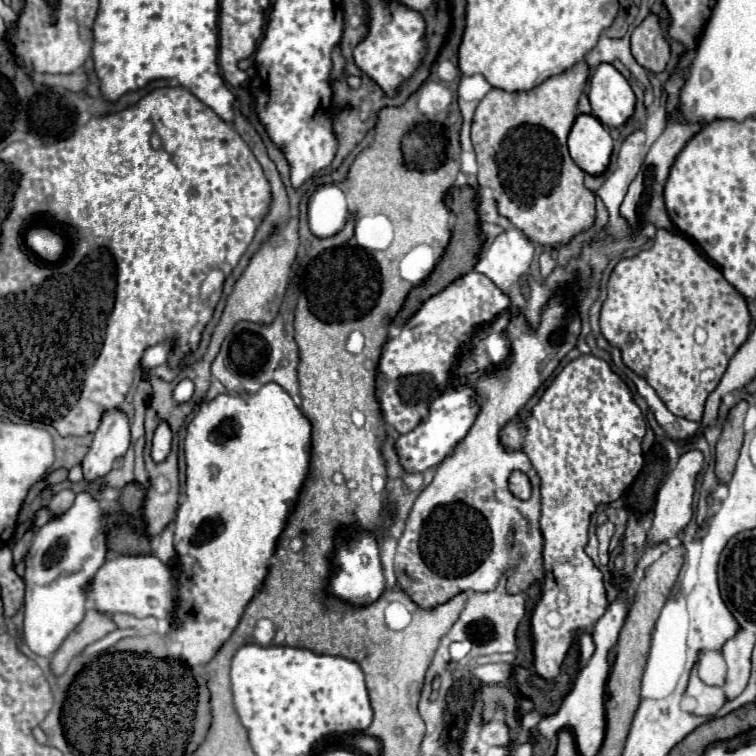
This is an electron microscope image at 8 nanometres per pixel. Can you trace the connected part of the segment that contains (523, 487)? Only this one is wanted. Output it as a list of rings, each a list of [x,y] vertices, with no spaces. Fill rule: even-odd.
[[[518,470],[512,472],[510,478],[508,478],[508,488],[520,500],[528,500],[530,498],[530,490],[532,488],[530,488],[530,480],[528,480],[528,476],[524,472],[518,472]]]

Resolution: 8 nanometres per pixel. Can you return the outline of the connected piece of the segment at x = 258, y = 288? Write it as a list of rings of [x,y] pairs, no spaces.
[[[266,142],[266,150],[268,150],[268,156],[274,160],[274,164],[276,164],[276,168],[278,168],[278,172],[280,172],[280,176],[282,176],[282,180],[284,180],[284,186],[286,186],[286,190],[288,190],[288,196],[290,196],[290,222],[284,226],[286,244],[274,248],[272,244],[264,242],[264,244],[260,246],[260,250],[252,256],[250,264],[248,264],[246,270],[242,272],[242,276],[236,280],[232,294],[228,296],[226,308],[224,308],[224,312],[222,312],[222,318],[220,318],[220,322],[216,324],[216,328],[214,328],[214,332],[212,332],[212,336],[210,336],[210,344],[208,344],[206,354],[202,356],[202,360],[194,362],[192,366],[186,366],[186,368],[176,376],[176,380],[190,378],[190,380],[194,382],[196,388],[194,388],[194,394],[192,394],[192,398],[190,398],[192,406],[198,404],[198,402],[202,402],[202,396],[206,396],[208,386],[210,386],[210,364],[212,364],[212,360],[216,358],[222,340],[226,338],[226,334],[230,334],[230,330],[234,328],[234,324],[236,324],[238,320],[272,322],[272,320],[276,318],[278,308],[280,308],[280,302],[282,302],[280,298],[284,296],[284,290],[286,290],[286,284],[288,284],[290,266],[292,266],[292,262],[294,262],[294,258],[296,258],[296,250],[298,250],[298,204],[300,204],[302,194],[306,192],[306,184],[304,184],[300,190],[294,190],[294,188],[290,186],[290,178],[288,178],[288,172],[290,172],[290,170],[288,170],[288,164],[286,164],[282,152],[280,152],[276,146],[268,144],[268,142]]]

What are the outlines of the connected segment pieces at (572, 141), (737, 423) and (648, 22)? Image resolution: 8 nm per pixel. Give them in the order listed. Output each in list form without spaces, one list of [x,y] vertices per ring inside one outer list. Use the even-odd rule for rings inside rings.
[[[580,114],[568,136],[572,160],[590,176],[600,176],[610,166],[612,136],[594,116]]]
[[[742,400],[738,402],[726,422],[724,422],[724,428],[722,428],[722,436],[716,444],[716,466],[714,466],[714,472],[718,476],[720,482],[728,482],[732,478],[732,472],[736,468],[736,460],[738,460],[738,450],[742,448],[742,440],[744,440],[744,428],[742,428],[742,422],[744,422],[744,416],[746,416],[746,410],[748,410],[748,402]]]
[[[648,14],[640,26],[634,28],[630,36],[632,54],[636,56],[636,62],[648,70],[648,72],[662,72],[666,68],[666,62],[670,58],[670,44],[662,36],[660,20],[656,14]]]

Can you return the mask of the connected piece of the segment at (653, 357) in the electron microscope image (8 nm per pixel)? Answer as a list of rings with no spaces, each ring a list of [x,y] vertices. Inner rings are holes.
[[[668,230],[656,232],[656,240],[650,250],[644,250],[628,260],[620,260],[610,274],[606,288],[608,298],[600,314],[600,326],[606,340],[622,350],[622,360],[626,366],[646,376],[648,384],[658,392],[672,414],[700,422],[706,396],[718,386],[730,358],[750,334],[750,312],[746,308],[746,298],[726,282],[722,272],[710,260],[706,260],[688,238],[670,234]],[[696,328],[706,330],[706,342],[694,342]]]

